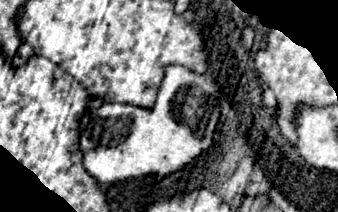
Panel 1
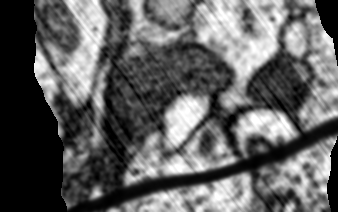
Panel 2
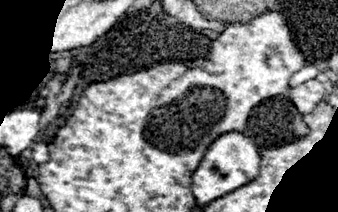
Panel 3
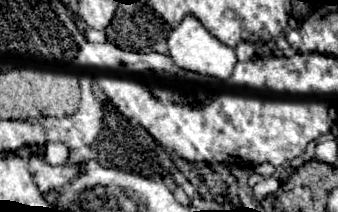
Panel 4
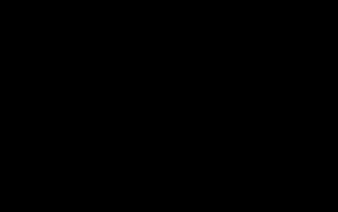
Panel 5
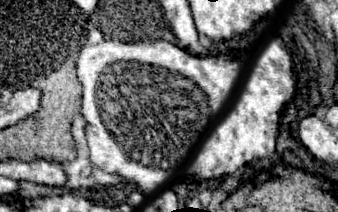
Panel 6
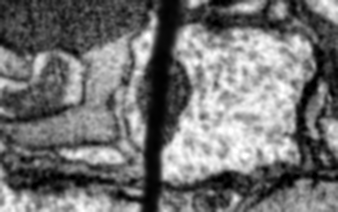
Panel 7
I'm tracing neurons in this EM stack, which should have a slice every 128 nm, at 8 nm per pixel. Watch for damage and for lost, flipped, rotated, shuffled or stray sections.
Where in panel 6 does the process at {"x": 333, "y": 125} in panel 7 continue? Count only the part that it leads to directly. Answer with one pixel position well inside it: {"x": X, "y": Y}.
{"x": 321, "y": 143}

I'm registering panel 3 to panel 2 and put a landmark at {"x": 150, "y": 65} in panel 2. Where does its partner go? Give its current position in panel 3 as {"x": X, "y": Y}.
{"x": 170, "y": 33}

